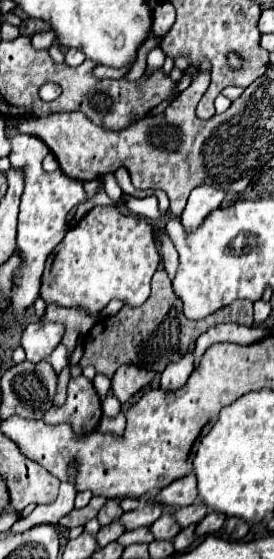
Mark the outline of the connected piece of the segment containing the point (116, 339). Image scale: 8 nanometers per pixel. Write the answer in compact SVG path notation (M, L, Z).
M158 268L158 272L152 276L152 292L146 304L140 308L124 306L116 316L100 318L84 338L84 356L78 364L82 368L94 366L98 374L104 374L108 378L112 378L118 366L122 364L136 364L138 368L150 370L154 374L162 374L170 362L178 362L188 352L188 348L196 342L200 334L204 334L214 324L224 324L224 322L234 322L234 324L250 328L252 302L236 300L230 306L220 308L220 312L214 312L212 316L200 322L188 320L182 312L180 298L174 294L168 274Z

